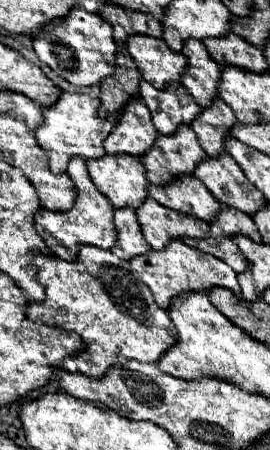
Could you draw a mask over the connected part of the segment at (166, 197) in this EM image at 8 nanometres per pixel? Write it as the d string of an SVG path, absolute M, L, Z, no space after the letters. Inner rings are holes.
M184 179L184 183L172 183L172 187L150 185L150 197L162 203L168 209L198 217L206 223L212 223L220 213L222 205L206 189L200 179Z

